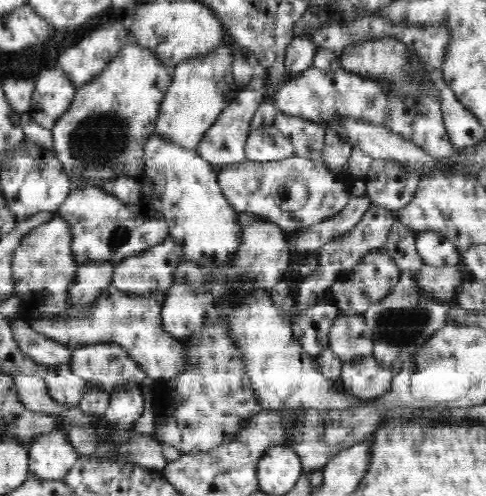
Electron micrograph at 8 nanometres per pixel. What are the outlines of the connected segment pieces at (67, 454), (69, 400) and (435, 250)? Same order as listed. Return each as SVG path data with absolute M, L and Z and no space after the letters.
M59 429L38 435L28 449L31 477L44 480L63 479L80 456Z
M58 364L48 367L44 372L49 395L66 408L79 406L84 393L88 390L88 382L76 376L68 364Z
M436 231L419 232L416 247L424 264L436 268L458 264L458 258L461 255L460 250L450 240Z

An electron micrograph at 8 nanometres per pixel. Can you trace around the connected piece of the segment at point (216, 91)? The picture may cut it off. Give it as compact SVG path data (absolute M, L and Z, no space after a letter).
M227 43L203 57L183 60L172 69L172 84L162 99L156 132L166 142L196 151L206 131L242 89L233 77L233 45Z

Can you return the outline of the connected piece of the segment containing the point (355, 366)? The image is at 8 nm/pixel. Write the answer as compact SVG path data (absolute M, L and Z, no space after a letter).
M374 354L358 361L344 363L341 368L341 383L345 392L356 398L376 398L391 389L393 372L378 364Z

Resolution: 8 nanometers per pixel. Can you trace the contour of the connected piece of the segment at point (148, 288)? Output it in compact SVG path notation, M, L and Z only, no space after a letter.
M168 238L160 244L154 245L145 251L142 251L136 256L128 256L124 260L115 264L113 280L111 282L114 289L118 289L124 295L144 297L158 290L162 295L166 296L171 288L173 281L174 270L178 268L178 264L182 262L182 251L178 245Z

